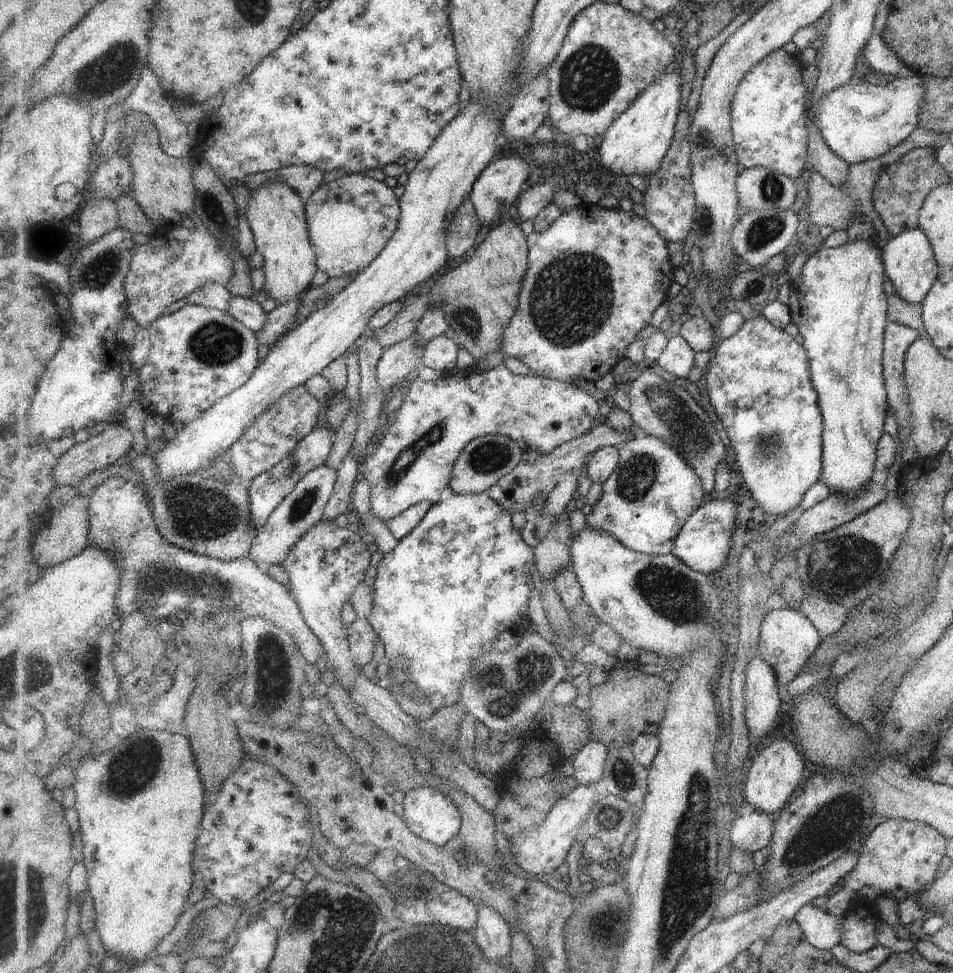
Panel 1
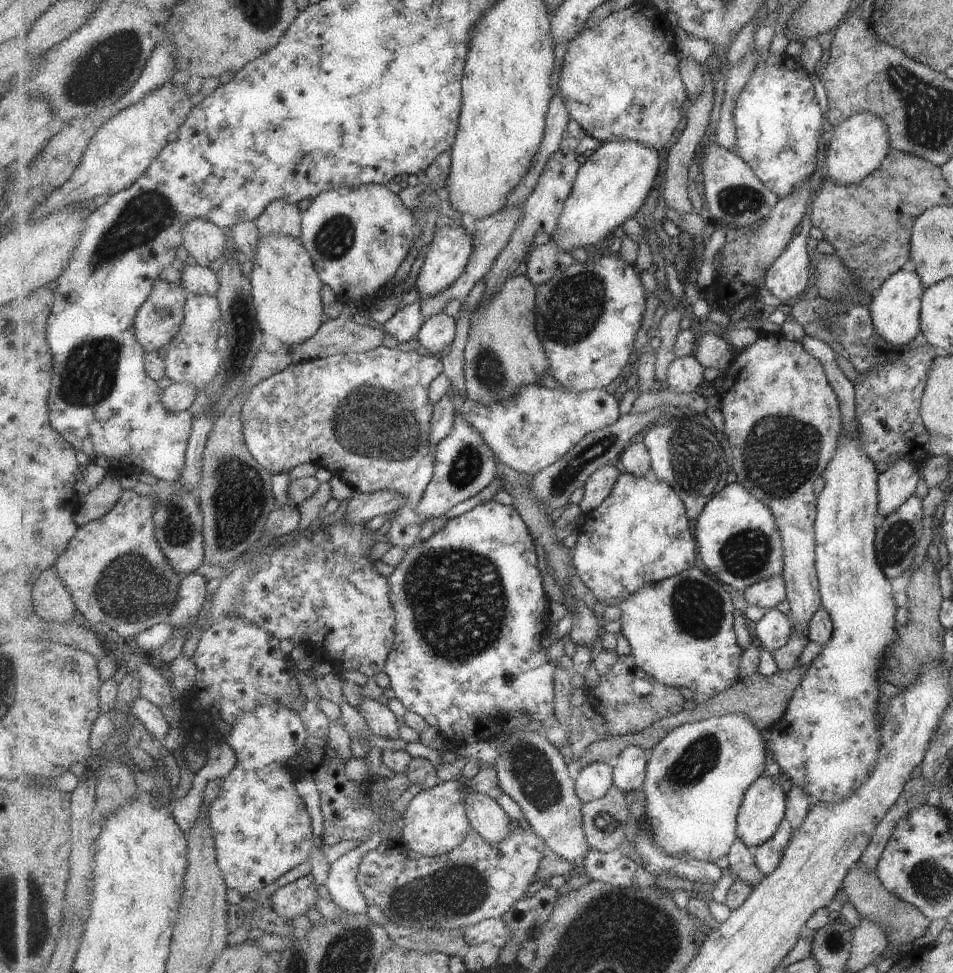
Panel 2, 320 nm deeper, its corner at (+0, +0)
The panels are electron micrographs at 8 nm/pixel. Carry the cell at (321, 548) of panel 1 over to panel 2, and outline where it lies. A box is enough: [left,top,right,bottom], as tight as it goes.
[359,698,401,739]

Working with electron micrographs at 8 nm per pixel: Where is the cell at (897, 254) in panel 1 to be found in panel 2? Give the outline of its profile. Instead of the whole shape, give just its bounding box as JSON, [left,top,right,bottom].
[868,267,924,347]

